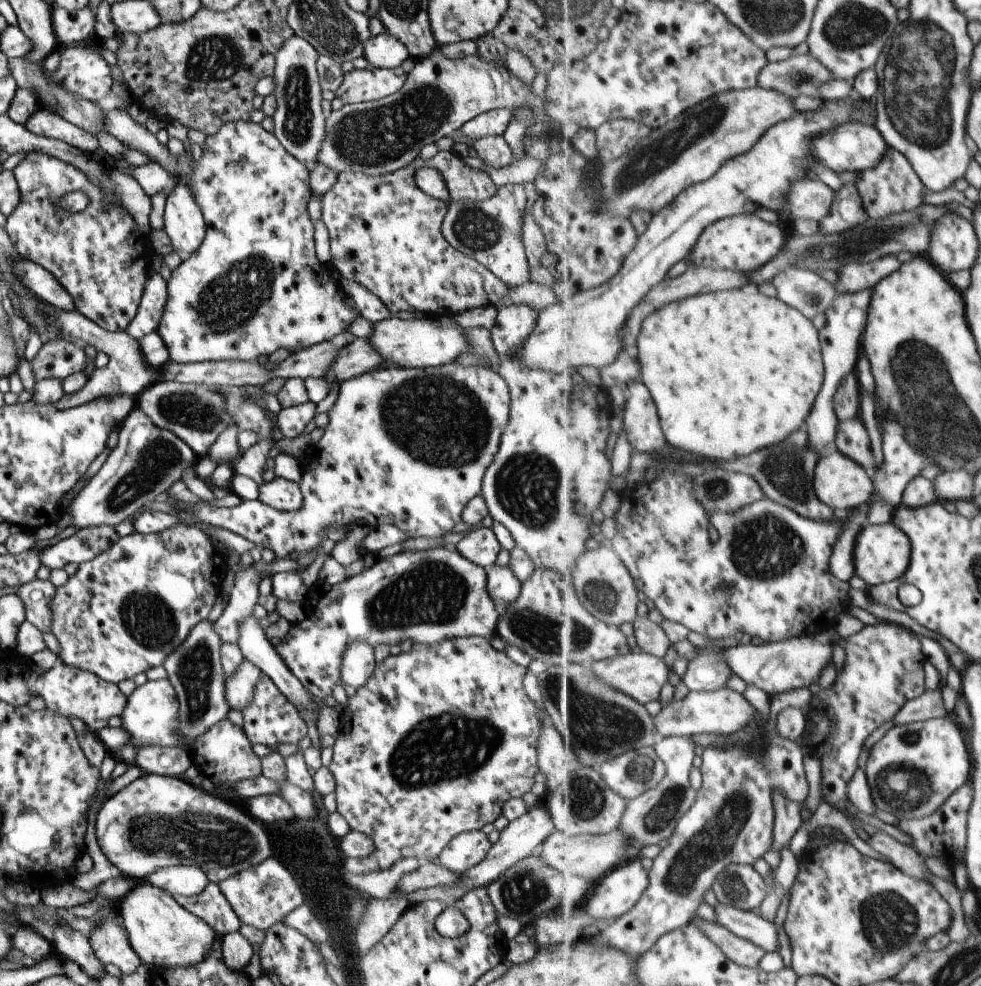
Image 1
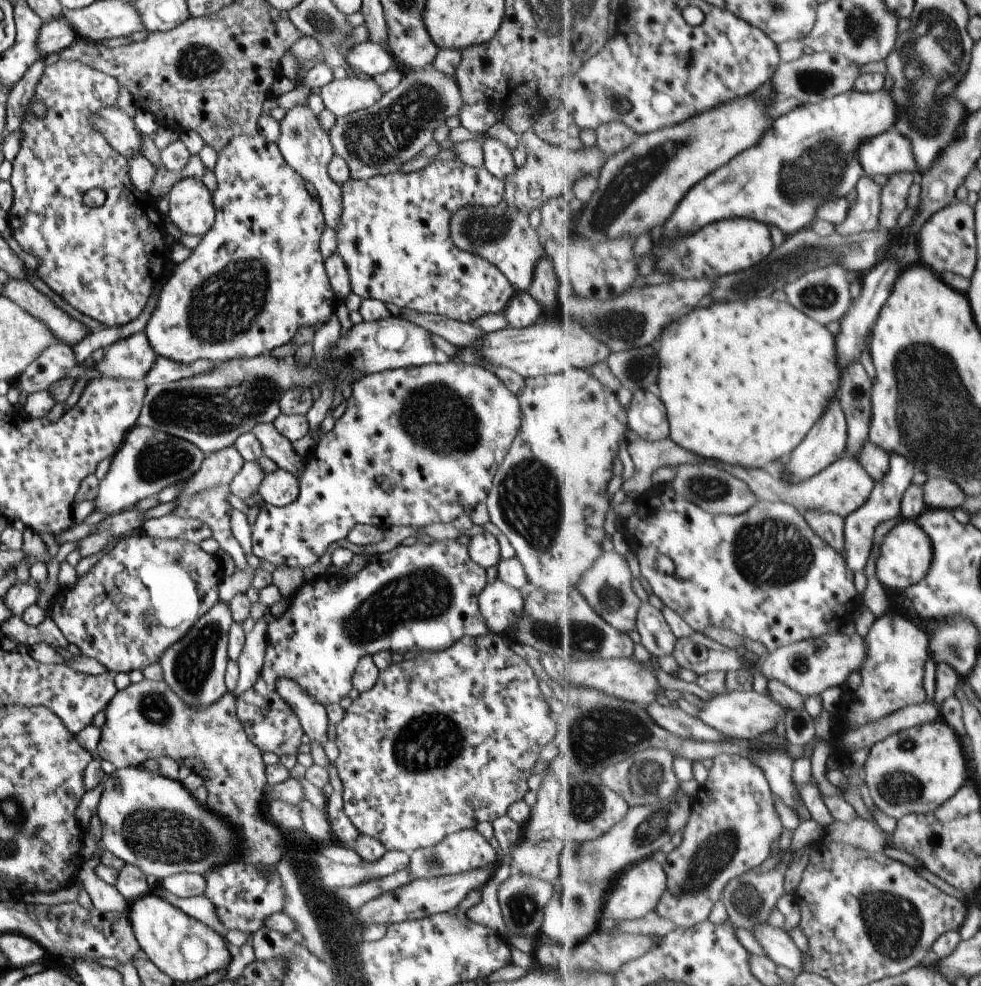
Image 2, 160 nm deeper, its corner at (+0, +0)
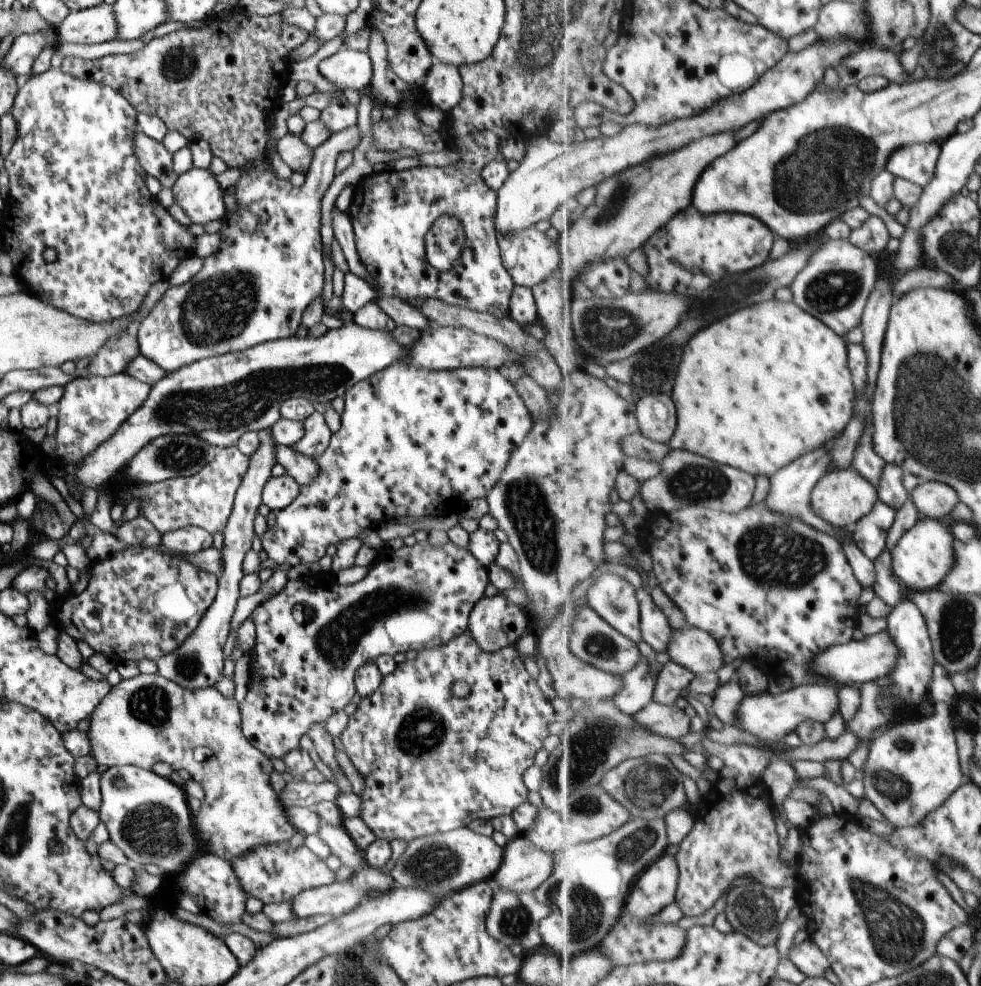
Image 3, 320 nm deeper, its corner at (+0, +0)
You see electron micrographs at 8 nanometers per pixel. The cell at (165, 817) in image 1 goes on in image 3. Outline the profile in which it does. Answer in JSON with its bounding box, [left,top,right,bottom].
[98,765,199,880]

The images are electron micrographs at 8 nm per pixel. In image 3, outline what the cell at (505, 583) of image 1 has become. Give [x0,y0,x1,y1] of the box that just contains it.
[466,592,531,653]

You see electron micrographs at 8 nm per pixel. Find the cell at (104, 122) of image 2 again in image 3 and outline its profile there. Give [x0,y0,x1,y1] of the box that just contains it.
[133,132,178,188]

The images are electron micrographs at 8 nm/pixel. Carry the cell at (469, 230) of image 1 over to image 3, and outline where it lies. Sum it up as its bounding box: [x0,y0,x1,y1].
[497,226,558,288]

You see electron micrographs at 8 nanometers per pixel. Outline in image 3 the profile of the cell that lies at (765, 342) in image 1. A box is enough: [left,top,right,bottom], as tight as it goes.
[668,298,859,478]

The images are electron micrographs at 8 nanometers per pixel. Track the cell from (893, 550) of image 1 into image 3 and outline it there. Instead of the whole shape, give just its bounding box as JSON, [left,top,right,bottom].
[891,518,956,591]

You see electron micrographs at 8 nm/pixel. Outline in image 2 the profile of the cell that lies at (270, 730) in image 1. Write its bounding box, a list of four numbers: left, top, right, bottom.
[234,539,489,754]

